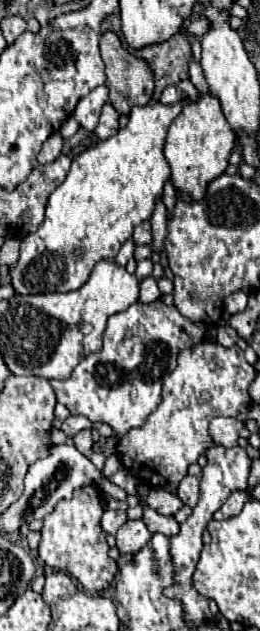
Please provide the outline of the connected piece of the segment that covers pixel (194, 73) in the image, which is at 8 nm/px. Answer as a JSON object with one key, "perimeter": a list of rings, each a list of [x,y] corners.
{"perimeter":[[[191,58],[191,62],[189,62],[189,78],[191,78],[191,82],[197,86],[197,90],[199,92],[207,92],[207,82],[205,82],[205,78],[203,78],[203,70],[201,70],[201,66]]]}

